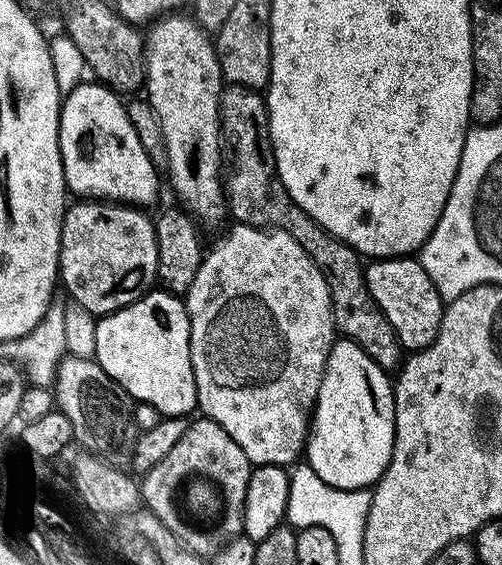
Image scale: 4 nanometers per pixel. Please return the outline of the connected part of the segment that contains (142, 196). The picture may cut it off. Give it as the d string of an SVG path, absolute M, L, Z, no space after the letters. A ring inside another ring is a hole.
M83 80L65 94L59 108L59 151L63 157L63 175L68 191L83 200L106 200L130 204L136 208L147 205L159 194L160 171L149 160L133 124L129 124L127 108L122 98L110 86L98 80Z

